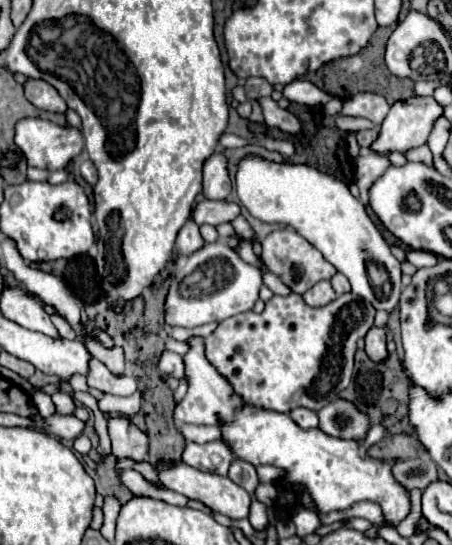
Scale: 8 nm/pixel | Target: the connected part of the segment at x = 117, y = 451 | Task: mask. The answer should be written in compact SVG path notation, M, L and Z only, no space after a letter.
M112 416L108 418L108 434L112 440L112 454L116 458L132 458L132 460L144 460L148 452L148 436L142 434L130 418L124 416Z

